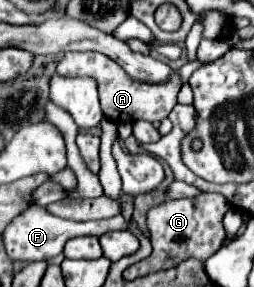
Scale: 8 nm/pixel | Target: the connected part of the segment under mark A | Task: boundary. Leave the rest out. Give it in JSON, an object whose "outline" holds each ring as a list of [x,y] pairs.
{"outline":[[[66,53],[64,59],[58,63],[58,75],[62,77],[76,77],[76,75],[86,75],[96,79],[98,83],[98,93],[100,93],[100,105],[106,115],[106,119],[114,123],[134,123],[134,121],[150,121],[150,123],[160,123],[176,105],[176,95],[182,87],[178,73],[174,73],[174,79],[170,83],[142,83],[130,79],[122,67],[112,61],[110,57],[102,53]]]}

